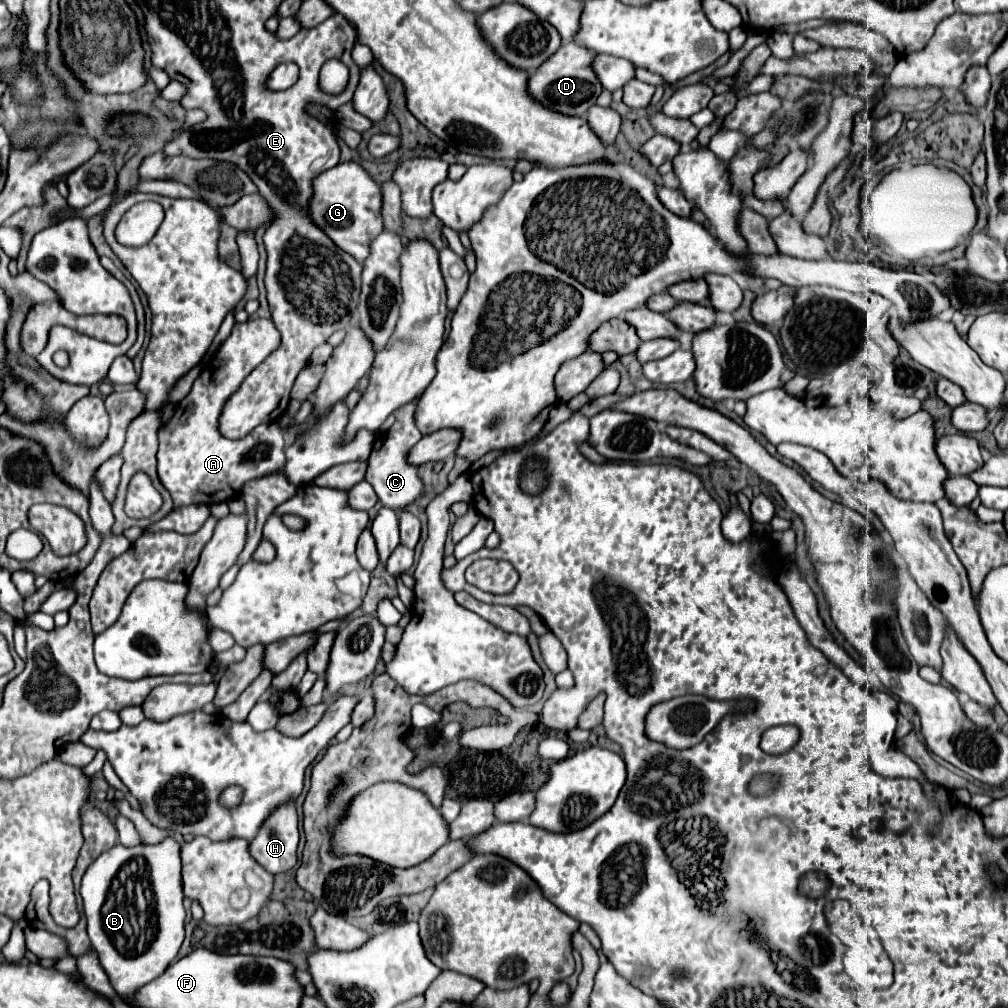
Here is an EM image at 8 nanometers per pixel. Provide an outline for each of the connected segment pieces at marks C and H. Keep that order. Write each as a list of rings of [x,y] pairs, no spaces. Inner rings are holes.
[[[417,400],[411,402],[411,404],[405,404],[393,416],[387,418],[387,422],[381,426],[381,430],[377,434],[373,452],[371,452],[369,460],[367,460],[369,466],[367,466],[365,480],[373,486],[375,494],[381,500],[381,504],[395,510],[395,512],[405,510],[409,504],[413,504],[423,494],[423,482],[417,476],[417,468],[409,466],[407,460],[405,460],[409,448],[415,446],[421,440],[421,432],[415,426],[415,418],[413,418],[415,404],[417,404]]]
[[[291,800],[291,804],[279,804],[269,820],[263,820],[257,836],[249,842],[249,852],[267,872],[279,874],[297,864],[297,844],[297,812]]]

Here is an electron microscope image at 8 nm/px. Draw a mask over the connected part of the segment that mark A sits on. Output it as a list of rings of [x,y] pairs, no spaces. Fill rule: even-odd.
[[[255,318],[235,324],[231,336],[221,344],[213,360],[201,370],[187,398],[175,406],[175,414],[159,430],[157,474],[173,498],[173,508],[225,502],[237,496],[245,482],[283,468],[285,440],[279,424],[259,424],[259,428],[251,430],[247,438],[241,440],[223,438],[217,430],[219,414],[227,398],[279,344],[281,334],[273,320]]]

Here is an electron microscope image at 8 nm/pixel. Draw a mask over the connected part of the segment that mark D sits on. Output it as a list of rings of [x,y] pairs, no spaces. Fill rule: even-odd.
[[[569,42],[563,44],[551,58],[547,58],[547,64],[541,64],[527,82],[527,92],[531,94],[533,100],[543,104],[545,108],[553,108],[553,112],[559,112],[563,116],[579,116],[585,118],[587,110],[595,104],[597,96],[601,94],[601,84],[591,70],[591,60],[595,52]]]

